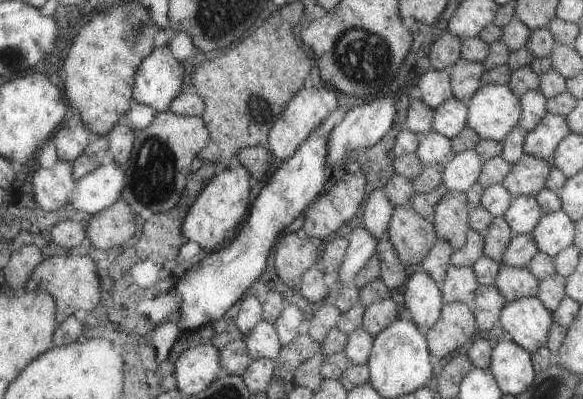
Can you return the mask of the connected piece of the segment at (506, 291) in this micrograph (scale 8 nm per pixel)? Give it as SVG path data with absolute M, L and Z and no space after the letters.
M501 264L493 284L508 303L522 297L536 296L538 282L526 268Z

